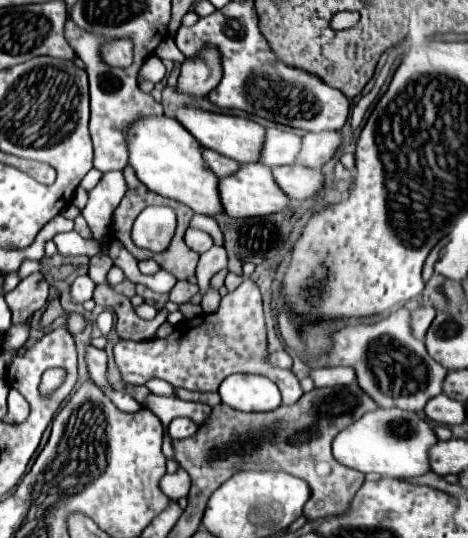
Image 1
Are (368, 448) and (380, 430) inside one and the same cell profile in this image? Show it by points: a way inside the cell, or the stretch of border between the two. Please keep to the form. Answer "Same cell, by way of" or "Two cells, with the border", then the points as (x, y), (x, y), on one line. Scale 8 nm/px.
Same cell, by way of (377, 439)

